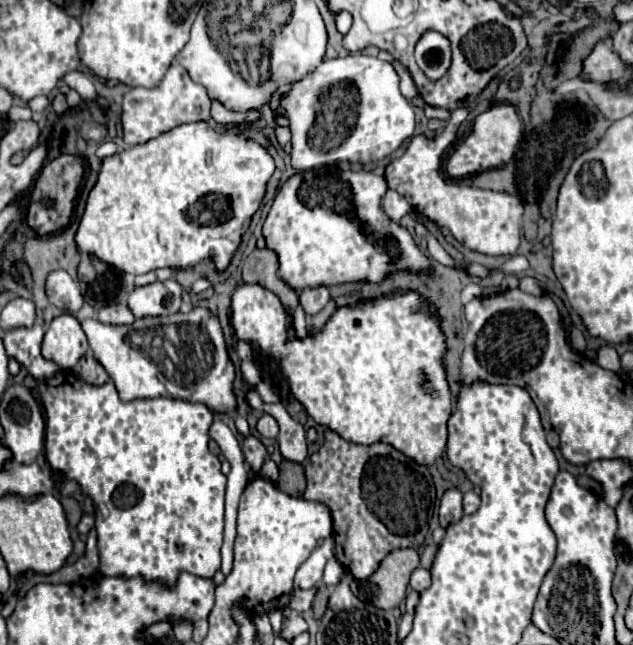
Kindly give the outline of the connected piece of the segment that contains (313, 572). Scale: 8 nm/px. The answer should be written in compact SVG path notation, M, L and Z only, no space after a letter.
M326 538L312 554L310 558L298 568L296 578L294 578L294 588L300 590L310 590L316 584L322 582L322 574L324 574L324 566L326 562L334 558L334 538Z

